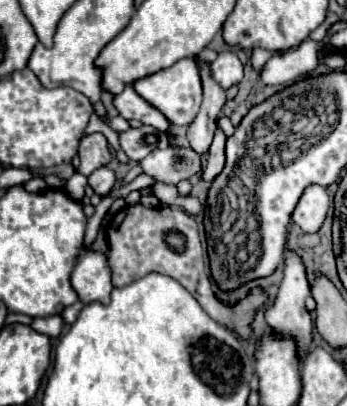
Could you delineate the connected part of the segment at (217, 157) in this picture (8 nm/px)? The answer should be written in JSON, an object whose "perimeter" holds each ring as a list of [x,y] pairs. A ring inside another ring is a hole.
{"perimeter":[[[218,128],[216,134],[214,134],[214,142],[212,142],[210,154],[208,154],[208,164],[206,164],[206,168],[202,170],[202,180],[212,182],[212,180],[222,172],[222,166],[226,164],[224,146],[226,146],[226,134]]]}

